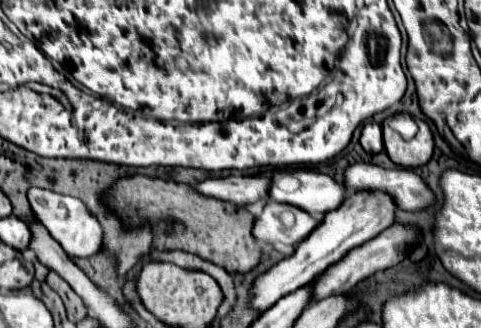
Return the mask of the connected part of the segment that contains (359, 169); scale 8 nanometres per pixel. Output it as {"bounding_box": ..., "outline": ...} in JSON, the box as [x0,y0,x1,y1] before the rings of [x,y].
{"bounding_box":[343,163,433,211],"outline":[[[355,163],[347,167],[343,187],[347,191],[387,193],[399,209],[417,211],[433,203],[433,193],[423,179],[409,169],[383,169],[373,163]]]}

